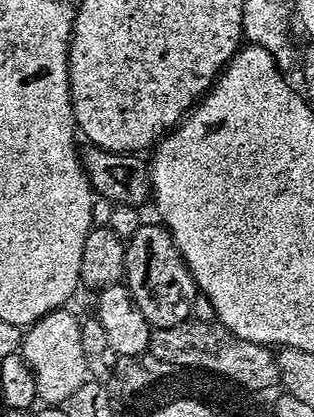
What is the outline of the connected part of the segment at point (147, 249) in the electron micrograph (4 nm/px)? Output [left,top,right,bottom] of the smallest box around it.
[125,222,199,328]

